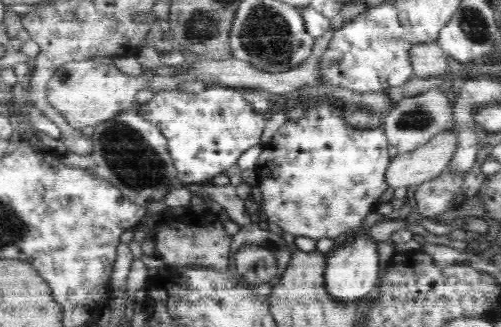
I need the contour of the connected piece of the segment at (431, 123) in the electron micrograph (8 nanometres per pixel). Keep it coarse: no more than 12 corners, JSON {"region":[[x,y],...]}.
{"region":[[450,92],[405,97],[383,115],[405,154],[453,129]]}

